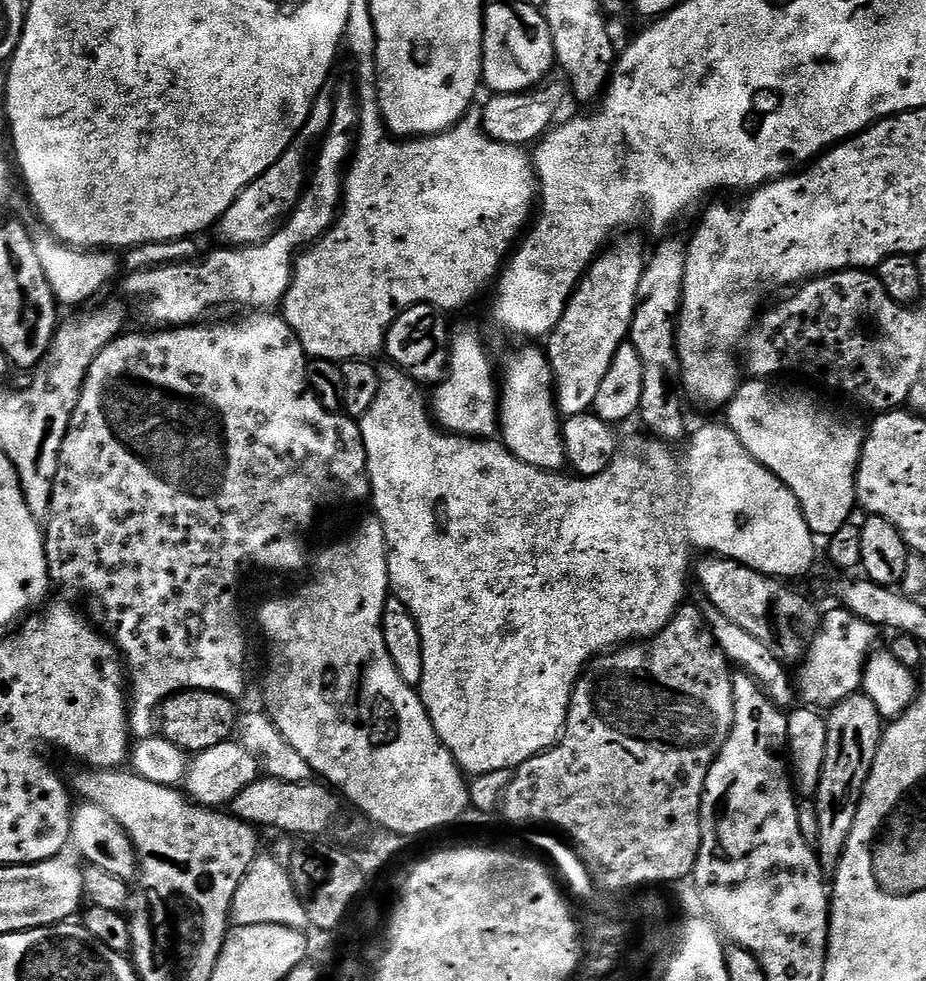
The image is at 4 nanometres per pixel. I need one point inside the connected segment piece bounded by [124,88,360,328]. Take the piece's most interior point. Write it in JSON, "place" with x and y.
{"place":[255,278]}

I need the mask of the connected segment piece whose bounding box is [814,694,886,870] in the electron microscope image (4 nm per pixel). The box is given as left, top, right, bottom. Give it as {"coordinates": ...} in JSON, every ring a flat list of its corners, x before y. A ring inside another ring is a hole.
{"coordinates":[[863,694,846,698,827,713,826,719,826,758,822,762,822,778,814,797,818,810,818,842,814,847,820,865,825,870,834,870,840,865,846,842,854,830,854,818,870,778,874,758,878,758,886,722,878,714,878,706]]}

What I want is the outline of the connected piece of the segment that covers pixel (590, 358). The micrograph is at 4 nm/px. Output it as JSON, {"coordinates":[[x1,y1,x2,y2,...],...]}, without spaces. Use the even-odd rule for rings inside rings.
{"coordinates":[[623,236,609,243,580,277,558,326,552,329,546,340,546,355,552,367,556,390,556,406,565,417,577,416,592,408,594,398,598,398,598,390,606,379,606,370,610,370,614,354,618,354,618,346,628,340,638,298,638,282,642,282,644,273,646,251,638,237]]}

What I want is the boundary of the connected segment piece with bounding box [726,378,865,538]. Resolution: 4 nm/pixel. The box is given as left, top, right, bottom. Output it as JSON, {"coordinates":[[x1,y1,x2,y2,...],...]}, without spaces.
{"coordinates":[[748,378,741,383,735,398,726,406,726,423,738,436,738,442,746,446,748,453,762,466,769,468,781,482,798,498,802,514,810,526,812,535,827,538,838,534,842,526,853,519,852,511,857,511,856,467,860,465,860,450,864,447,865,433,856,424,831,416,816,409,816,400,808,392,795,392,783,388,780,382,768,378]]}

